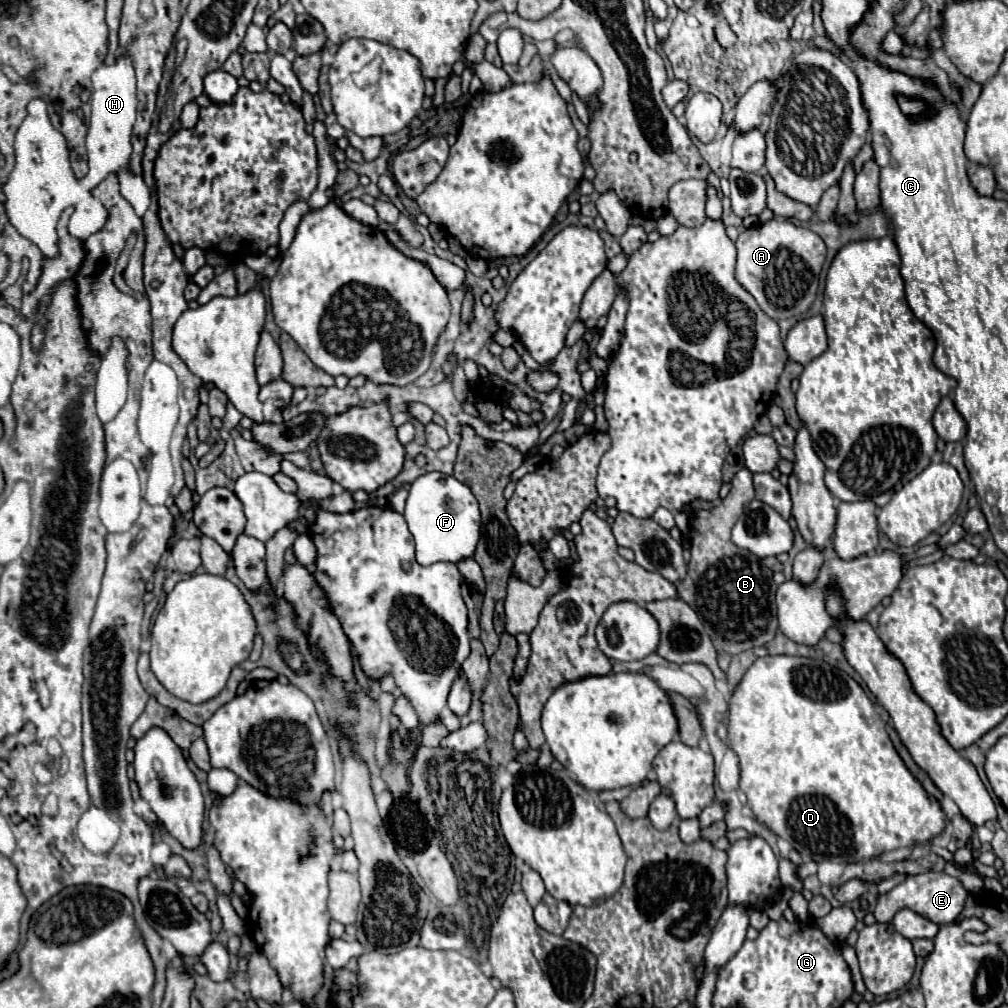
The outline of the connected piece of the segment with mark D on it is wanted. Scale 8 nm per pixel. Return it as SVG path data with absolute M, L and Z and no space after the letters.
M759 657L747 669L729 701L727 741L741 759L739 789L745 793L757 821L789 841L803 861L871 861L901 847L931 843L949 825L941 803L903 765L885 731L885 723L861 685L845 671L819 659Z

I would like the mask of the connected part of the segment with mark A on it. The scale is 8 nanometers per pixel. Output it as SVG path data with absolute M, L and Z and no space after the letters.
M771 219L745 229L735 241L735 247L735 279L755 297L759 307L771 319L781 321L797 317L811 307L819 287L821 265L825 261L825 243L817 233L797 227L787 219Z

